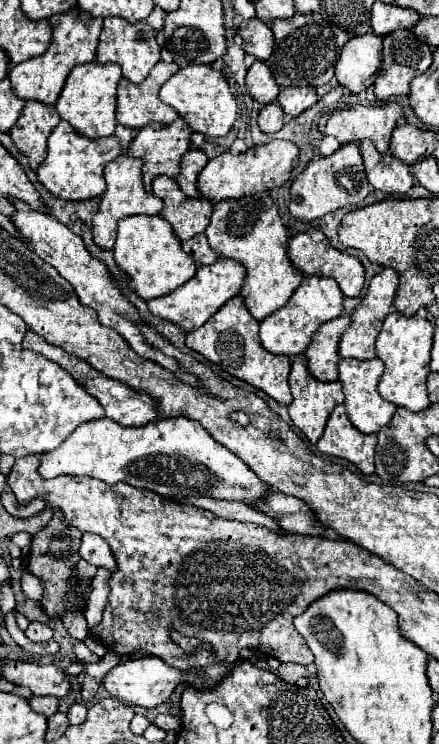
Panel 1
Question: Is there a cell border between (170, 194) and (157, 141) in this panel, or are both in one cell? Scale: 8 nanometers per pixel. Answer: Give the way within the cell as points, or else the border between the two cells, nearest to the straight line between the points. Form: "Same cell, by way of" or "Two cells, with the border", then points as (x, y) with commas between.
Two cells, with the border (151, 193), (152, 182), (158, 176), (166, 175), (170, 176), (170, 178), (176, 179)

